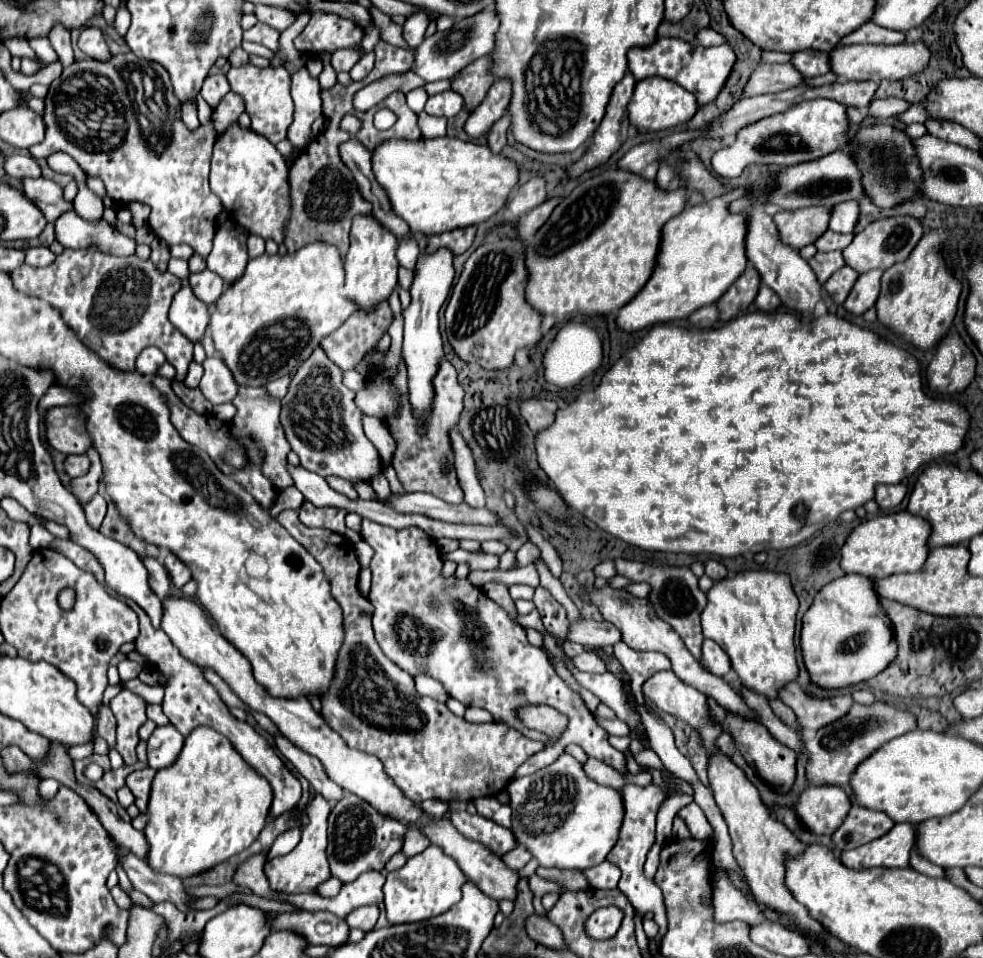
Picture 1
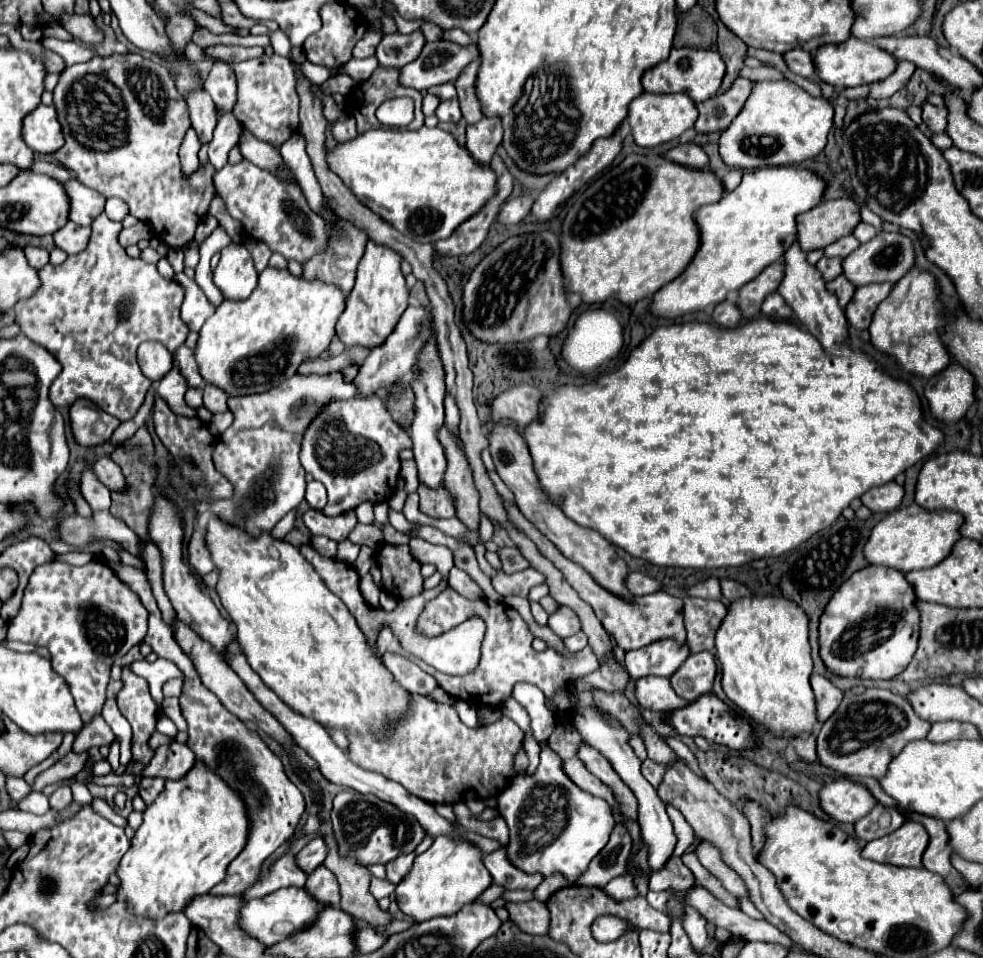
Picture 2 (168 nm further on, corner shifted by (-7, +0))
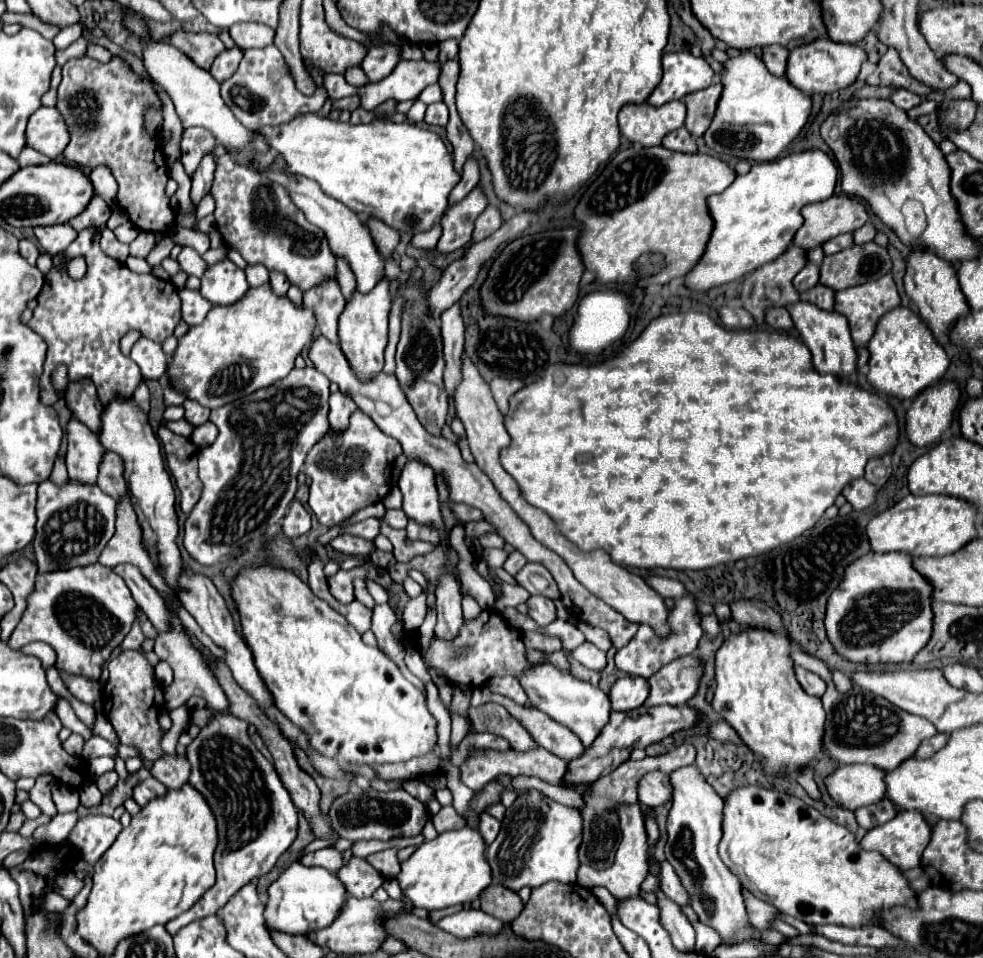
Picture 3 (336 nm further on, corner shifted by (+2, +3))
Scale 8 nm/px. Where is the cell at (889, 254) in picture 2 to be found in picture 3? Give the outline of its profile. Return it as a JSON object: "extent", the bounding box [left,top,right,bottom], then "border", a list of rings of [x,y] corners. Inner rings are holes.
{"extent":[820,242,892,290],"border":[[[870,242],[864,246],[846,248],[832,256],[824,256],[820,264],[820,284],[834,290],[844,290],[878,280],[880,276],[888,274],[890,268],[892,260],[888,250]]]}

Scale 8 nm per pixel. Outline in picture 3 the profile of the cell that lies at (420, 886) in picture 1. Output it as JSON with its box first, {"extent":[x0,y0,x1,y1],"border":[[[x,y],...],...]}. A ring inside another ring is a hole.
{"extent":[396,826,490,910],"border":[[[470,826],[442,832],[432,842],[418,846],[418,850],[400,866],[396,880],[416,908],[440,910],[454,904],[466,904],[476,900],[490,884],[490,866],[484,858],[484,850],[486,844],[480,832]]]}

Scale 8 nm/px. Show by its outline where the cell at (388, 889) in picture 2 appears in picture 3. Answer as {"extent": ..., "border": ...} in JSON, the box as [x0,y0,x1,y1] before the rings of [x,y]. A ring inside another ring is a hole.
{"extent":[336,856,384,898],"border":[[[352,856],[336,872],[336,876],[342,880],[350,896],[354,898],[370,898],[372,892],[384,884],[384,876],[378,870],[374,870],[366,862],[366,858],[358,858],[358,856]]]}

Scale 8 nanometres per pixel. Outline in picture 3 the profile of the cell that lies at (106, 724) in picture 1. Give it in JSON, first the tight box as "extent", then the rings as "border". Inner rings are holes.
{"extent":[96,772,118,796],"border":[[[106,772],[106,774],[102,774],[102,776],[96,780],[96,786],[98,786],[98,790],[100,790],[104,796],[110,796],[112,790],[114,790],[114,786],[116,786],[116,782],[118,782],[118,774],[116,774],[116,772]]]}

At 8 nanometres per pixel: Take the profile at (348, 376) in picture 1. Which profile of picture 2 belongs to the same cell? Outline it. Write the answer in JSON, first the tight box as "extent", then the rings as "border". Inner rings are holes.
{"extent":[187,371,355,577],"border":[[[333,371],[329,375],[293,375],[291,379],[283,381],[281,387],[273,387],[265,393],[229,397],[229,411],[235,415],[235,421],[221,435],[213,453],[213,461],[215,467],[233,483],[235,497],[215,501],[211,511],[199,515],[199,525],[195,527],[187,547],[189,565],[199,577],[215,569],[205,547],[207,515],[215,513],[229,523],[245,527],[251,535],[271,531],[283,515],[287,515],[305,499],[305,469],[299,463],[299,443],[307,423],[311,423],[315,411],[319,411],[331,399],[351,399],[355,393],[355,381],[345,381],[341,371]]]}

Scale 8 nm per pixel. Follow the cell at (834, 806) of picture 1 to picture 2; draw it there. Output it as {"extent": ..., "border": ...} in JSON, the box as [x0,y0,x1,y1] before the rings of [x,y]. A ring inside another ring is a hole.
{"extent":[819,781,877,823],"border":[[[833,781],[819,791],[821,809],[839,823],[855,823],[865,817],[877,803],[877,799],[851,781]]]}

